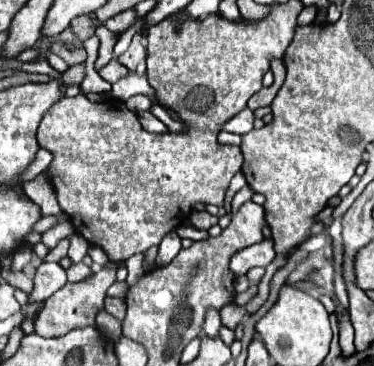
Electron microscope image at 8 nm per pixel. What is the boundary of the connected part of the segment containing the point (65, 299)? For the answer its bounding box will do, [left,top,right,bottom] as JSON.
[34,267,116,337]

